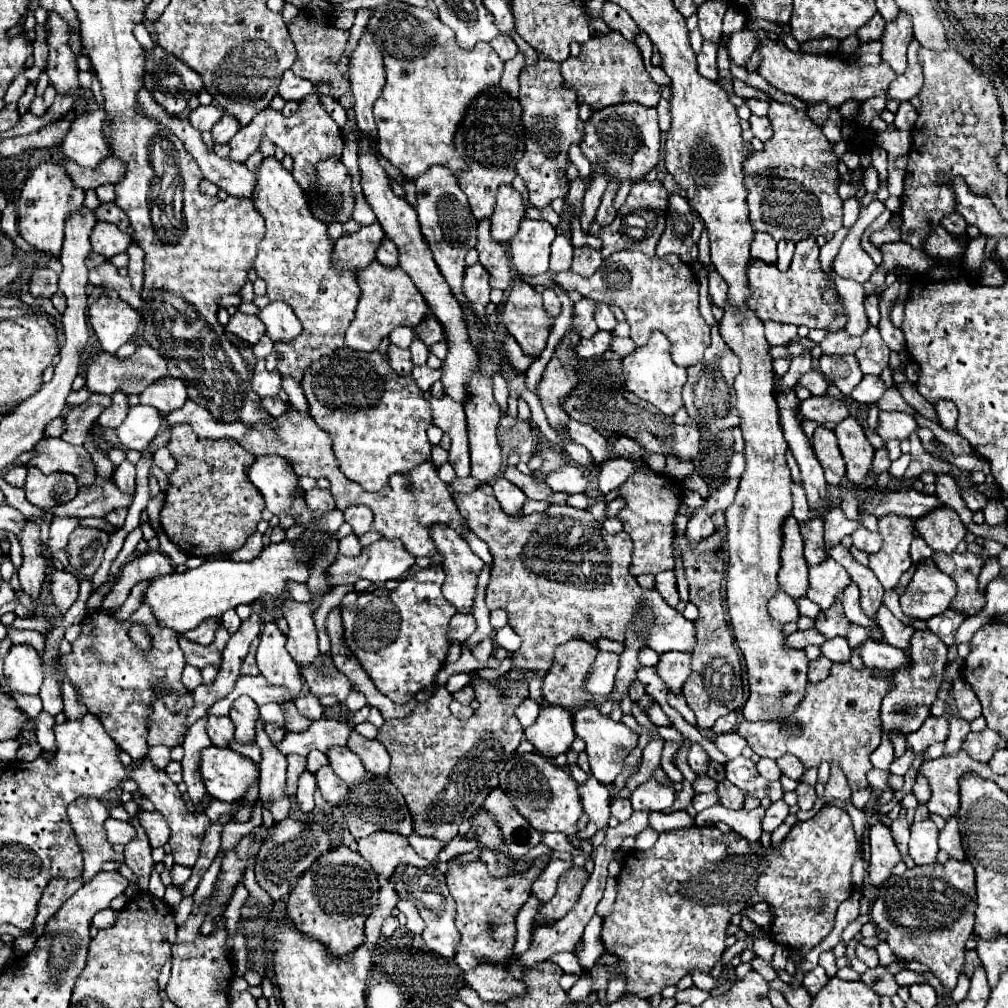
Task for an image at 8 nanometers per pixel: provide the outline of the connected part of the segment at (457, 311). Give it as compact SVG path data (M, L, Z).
M362 135L360 137L360 145L358 145L358 167L360 167L360 175L362 175L362 193L368 201L368 205L372 207L372 211L376 213L378 223L382 225L384 233L388 239L392 239L400 251L400 267L412 277L412 281L416 283L418 291L422 293L422 297L426 299L426 303L430 305L430 309L434 311L436 319L444 325L446 331L446 343L448 343L448 357L442 365L444 377L442 377L442 385L444 385L444 393L448 397L452 397L458 403L466 403L466 383L470 381L470 377L476 373L476 365L478 365L478 353L472 347L472 343L468 341L466 335L466 323L464 323L464 313L460 303L454 299L452 291L448 289L448 283L444 281L444 277L440 275L432 251L428 249L428 243L424 241L424 235L420 233L420 223L418 223L418 215L416 209L412 209L402 197L392 193L390 187L390 179L386 175L386 171L380 167L378 163L378 155L376 155L376 141L372 141L372 137Z

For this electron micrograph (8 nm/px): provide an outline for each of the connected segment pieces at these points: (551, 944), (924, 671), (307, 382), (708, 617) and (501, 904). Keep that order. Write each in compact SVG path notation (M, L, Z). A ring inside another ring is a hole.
M636 811L636 813L632 813L632 817L630 817L628 821L618 823L618 827L606 831L606 837L604 837L602 845L598 845L596 851L594 851L594 871L592 871L588 883L584 885L584 889L582 889L582 893L580 893L580 897L578 897L578 903L572 907L570 913L566 913L566 917L562 917L562 919L556 921L554 925L540 925L540 927L534 929L534 935L532 935L534 939L532 939L530 949L528 949L526 953L522 953L516 963L506 965L506 969L510 971L512 977L516 977L516 979L522 977L522 975L524 975L524 967L532 967L532 965L536 965L536 963L542 963L542 961L550 959L554 953L572 951L572 949L574 949L574 945L580 941L580 937L582 937L582 933L584 933L586 923L592 919L598 901L602 899L602 893L604 893L604 887L606 887L606 879L608 879L608 863L612 861L612 855L620 849L620 843L622 843L624 837L628 837L628 835L636 837L638 833L642 833L642 831L646 829L646 825L648 825L648 815L650 815L648 811Z
M916 631L912 635L912 645L908 647L906 655L910 657L910 669L896 669L896 671L876 671L892 679L892 689L882 701L880 719L882 729L890 735L890 743L894 747L894 757L902 757L906 749L906 735L920 729L920 725L930 715L930 707L936 699L936 693L944 681L944 663L946 663L946 645L940 641L938 635L932 631Z
M340 347L336 353L312 363L304 371L304 381L300 385L312 419L332 435L332 451L340 471L350 481L360 483L366 491L380 491L392 473L408 473L430 457L430 443L426 437L426 429L432 425L430 405L412 375L398 375L390 367L388 355L382 355L380 351L364 353Z
M716 531L712 537L698 541L692 545L686 535L676 537L674 547L682 551L684 577L690 587L690 603L694 603L700 611L696 619L696 649L692 651L692 673L688 681L682 685L682 695L686 697L688 707L696 715L696 725L700 729L710 729L718 717L738 711L744 707L742 693L742 667L738 647L732 639L732 631L724 619L722 607L722 575L726 569L726 551L722 543L722 535Z
M548 855L538 857L536 863L526 873L516 873L504 879L490 877L486 865L482 861L468 863L460 867L458 863L450 861L450 873L446 877L450 895L454 897L458 911L456 911L456 927L460 931L460 945L456 947L456 965L462 971L474 969L482 961L500 963L506 961L508 955L512 955L512 947L516 941L516 925L514 919L520 911L520 907L530 897L530 887L534 879L540 875L540 871L550 861Z

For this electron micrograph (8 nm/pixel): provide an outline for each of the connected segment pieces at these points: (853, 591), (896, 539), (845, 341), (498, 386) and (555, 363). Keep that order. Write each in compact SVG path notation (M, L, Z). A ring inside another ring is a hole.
M854 583L848 585L836 599L842 601L844 613L846 613L846 617L848 617L850 623L868 627L868 629L870 629L870 639L874 639L874 641L880 641L880 639L882 639L882 631L878 629L876 621L870 619L870 617L864 617L862 609L860 609L860 591L858 591L858 587L856 587Z
M890 513L878 519L878 533L882 535L882 547L870 555L868 567L884 589L894 589L900 575L912 565L910 543L914 539L914 525L910 517Z
M838 331L826 335L820 347L822 353L826 355L848 355L848 353L856 353L856 349L860 347L860 337L852 337L846 331Z
M500 373L492 375L492 381L494 381L494 397L496 397L500 409L506 411L506 407L508 407L508 383Z
M570 333L564 337L564 341L560 343L560 347L556 349L552 361L546 365L542 379L536 387L536 395L542 403L542 409L548 417L548 423L552 429L558 431L558 435L564 441L570 441L564 421L568 421L570 417L562 411L560 407L560 399L566 397L568 393L572 393L572 389L578 385L578 375L574 373L576 367L576 353L574 353L574 345L580 341L580 337L576 333Z

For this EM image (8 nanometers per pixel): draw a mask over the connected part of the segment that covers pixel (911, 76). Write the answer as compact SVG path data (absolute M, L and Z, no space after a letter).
M908 51L908 69L904 75L898 75L890 83L890 97L900 99L900 101L912 101L922 89L922 69L918 63L918 53Z

